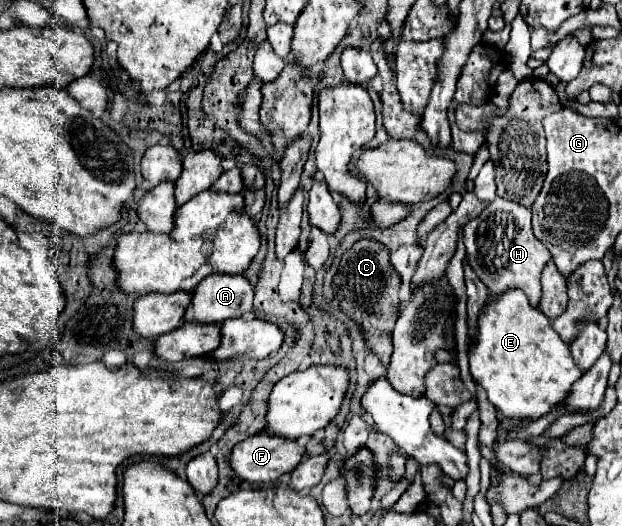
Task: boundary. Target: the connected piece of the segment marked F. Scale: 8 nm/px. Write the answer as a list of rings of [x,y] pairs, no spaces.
[[[260,432],[260,434],[250,436],[248,440],[234,446],[232,468],[240,478],[244,478],[248,482],[266,484],[266,482],[280,480],[280,476],[284,476],[284,474],[290,474],[300,464],[304,454],[306,454],[304,442],[284,440],[282,436],[276,436],[276,434],[270,434],[270,432]]]

